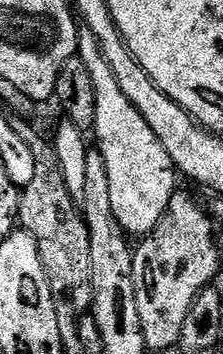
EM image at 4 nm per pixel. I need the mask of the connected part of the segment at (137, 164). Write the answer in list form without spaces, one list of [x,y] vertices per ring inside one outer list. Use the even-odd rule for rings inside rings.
[[[84,26],[77,33],[76,58],[87,65],[87,73],[91,73],[91,82],[95,85],[93,131],[107,169],[107,181],[111,181],[111,209],[115,209],[115,217],[119,217],[119,225],[125,232],[133,237],[144,237],[165,216],[167,205],[178,190],[179,172],[151,125],[143,121],[139,109],[135,109],[123,89],[119,89],[115,73],[111,73],[111,65],[107,65],[99,50],[99,41],[95,41],[95,33]]]

